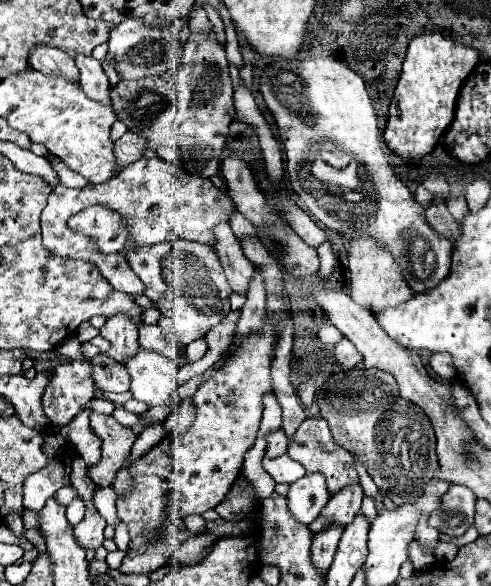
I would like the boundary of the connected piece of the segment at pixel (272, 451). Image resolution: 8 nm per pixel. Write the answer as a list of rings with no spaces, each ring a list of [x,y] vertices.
[[[283,430],[271,432],[271,434],[269,434],[269,444],[267,444],[265,456],[275,456],[275,458],[277,458],[277,456],[285,454],[287,444],[289,444],[289,440],[287,440],[287,436],[283,434]]]

